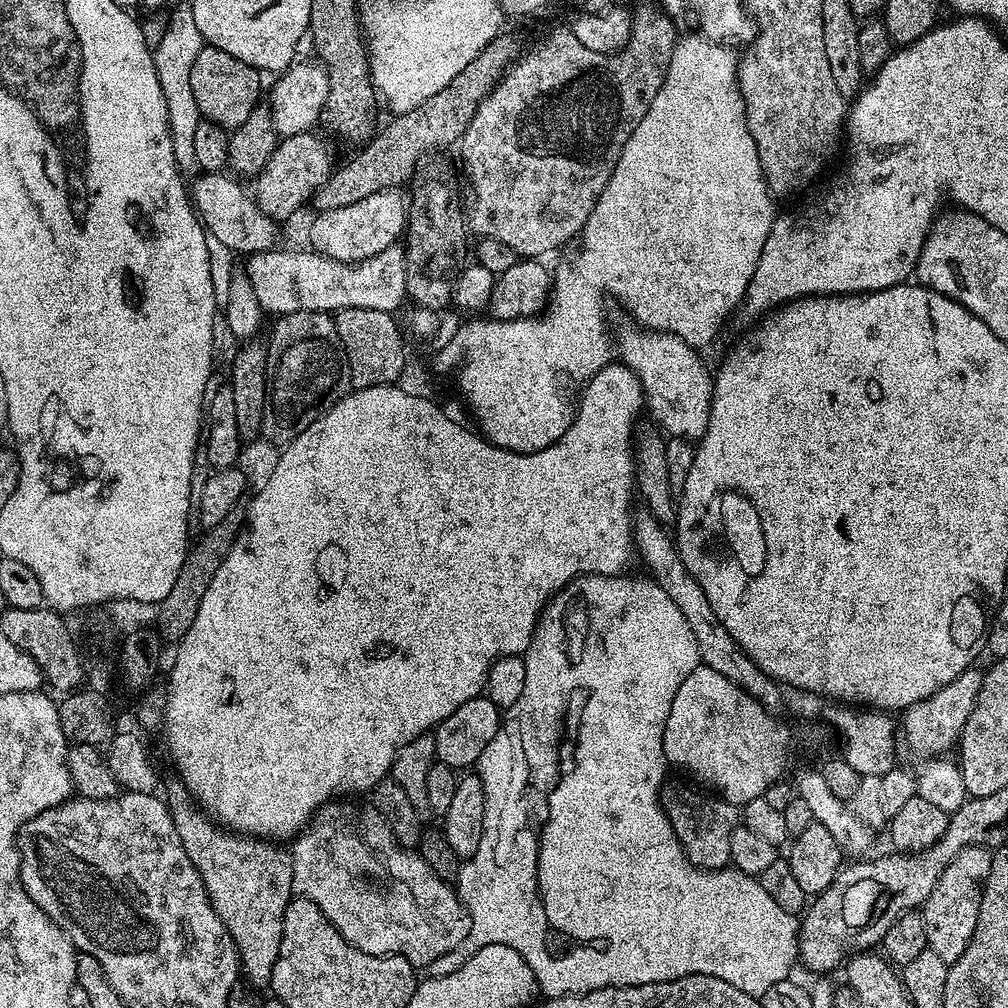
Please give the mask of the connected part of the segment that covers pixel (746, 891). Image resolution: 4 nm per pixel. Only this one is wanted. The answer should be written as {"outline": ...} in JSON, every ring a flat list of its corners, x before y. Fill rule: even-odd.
{"outline":[[585,574,577,576,576,579,570,581,565,588,560,589,549,600,548,605,540,613,536,622,536,633,532,635,530,646,523,655,526,662,526,686,522,689,522,695,518,697,518,702,514,702,514,706,510,706,503,713,500,725,500,729,505,735,504,844,502,845,504,847,504,940,500,944,502,946,510,946,510,950,518,950,518,954,522,954,522,958,526,958,527,963,529,960,532,960,532,952,540,952,540,944,532,944,532,940,528,940,528,928,524,928,524,924,528,924,528,920,524,920,524,916,528,916,528,908,536,908,536,888,532,888,532,892,524,892,524,872,532,872,532,876,536,876,536,872,544,872,544,876,548,876,548,892,544,892,544,896,548,896,548,900,544,900,544,908,548,908,548,948,544,948,544,952,548,952,548,991,543,994,545,997,573,996,579,992,589,992,590,990,598,990,599,988,629,988,630,986,638,986,639,984,653,984,659,980,674,980,678,976,706,974,714,978,722,978,726,982,730,982,730,986,738,986,738,990,746,990,746,994,762,998,766,994,766,990,770,990,770,986,774,986,774,982,782,982,789,979,791,972,788,971,791,970,792,963,795,965,798,960,800,926,795,915,782,910,781,906,778,906,773,898,770,898,766,890,760,885,757,877,747,876,744,872,739,872,737,868,731,866,709,870,698,868,696,865,691,864,688,860,688,855,684,853,684,847,680,845,678,838,674,834,674,830,670,826,662,803,662,789,666,784,664,775,670,771,668,759,664,757,664,727,666,726,666,718,670,718,670,702,674,702,674,694,678,690,678,686,682,686,682,682,686,682,686,678,690,678,690,674,695,668,701,667,700,655,698,654,698,641,694,638,694,630,690,630,690,622,686,622,686,617,683,616,682,610,678,610,678,606,674,606,670,594,666,594,666,590,662,590,662,586,658,586,655,580,645,578,643,575,641,575,642,577,628,575,593,576]]}

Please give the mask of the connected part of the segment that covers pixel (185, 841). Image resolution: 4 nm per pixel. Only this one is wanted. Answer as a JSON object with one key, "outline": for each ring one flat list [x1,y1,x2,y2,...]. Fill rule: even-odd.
{"outline":[[172,778,165,786,164,792,174,830,178,830,178,838,182,838,182,847,186,849,186,855,190,858,194,870,198,870,218,918,226,926,230,938,234,938,234,946,240,952,240,971,243,979,257,990,263,989,263,984,264,987,271,985,274,962,278,962,278,950,282,946,282,922,286,906,294,898,291,851,267,838,233,832,223,824,217,824,215,819,197,804,183,779]]}

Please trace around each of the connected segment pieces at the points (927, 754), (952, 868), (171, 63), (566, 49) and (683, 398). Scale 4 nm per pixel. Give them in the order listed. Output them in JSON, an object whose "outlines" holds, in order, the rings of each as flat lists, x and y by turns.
{"outlines":[[[973,666,967,668,962,674,958,674,958,678,954,678,954,682,950,682,946,686,942,686,942,690,938,690,930,698,926,698,922,702,914,702,914,706,903,709,904,730,902,726,902,744,909,748,914,755,919,758,936,758,944,752,948,747,955,745,960,739,966,722,970,718,970,714,974,710,974,702,978,698,978,690,982,690,982,682,984,681,984,672,979,667]],[[987,847,963,848,954,854,950,866,938,878,930,898,922,905,922,915,926,922,928,947,933,948,942,962,953,964,966,950,978,922,978,910,984,893,984,883,990,874,992,852]],[[180,4,171,16,167,17,163,37,153,51,155,72,158,74,158,82,166,98,168,127,171,130,176,165,179,166,181,173,188,176,197,175,201,171,200,163,194,155,194,133,202,117,190,86,190,70,193,69,195,59,205,46,206,36,205,33,203,36,193,10,186,4]],[[640,4,637,8,634,8,632,12,632,29,630,30,630,38,628,39,628,44,624,47,621,52,613,52,611,56,606,54,598,54,594,50,586,50,586,46,582,46,582,42,578,42,578,38,574,38,571,27,564,26,564,28,556,28,553,30,549,36,544,36,532,49,525,51,521,55,520,59,512,65,511,68,505,72,503,79,497,84,496,89,488,95,482,102,482,106,478,106,478,114,474,114,474,118,470,118,470,126,466,126,464,135,460,137,458,141,458,149,460,148,460,156,464,159,464,168,468,171,468,180,472,183,472,197,469,198,468,204,466,200,466,224,469,229,477,237,483,238,489,236,490,238,498,238,498,242,506,242,506,246,510,246,510,250,516,252,517,257,520,258,544,258,547,252,552,252,555,248,560,248,563,246,567,240,575,241,579,237,580,233,584,231,586,222,590,218,590,214,596,211,596,203,598,198,602,194,602,190,606,186,606,182,610,182,610,174,614,174,614,166,618,166,618,158,622,154,622,150,628,147,628,139,630,134,634,134,634,130,638,126,638,122,642,122,642,118,646,118,646,110,650,110,650,102,654,102,654,94,658,94,658,90,662,90,662,82,666,78,666,74,670,70,670,58,674,54,676,49,676,42,678,39,678,29,676,23,671,20,667,14,664,13,663,7,657,6,656,8,652,4]],[[635,322,615,333,616,348,620,351,619,363,626,365,638,378,644,391,647,411,652,411,655,423,669,437,689,442,699,441,710,422,712,405,713,373,708,373,704,360,697,349,692,348,673,332,656,332]]]}

